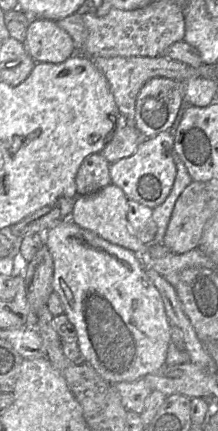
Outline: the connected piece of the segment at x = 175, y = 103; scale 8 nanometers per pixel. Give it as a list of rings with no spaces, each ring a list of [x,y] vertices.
[[[166,77],[149,79],[137,94],[135,127],[144,138],[171,129],[183,107],[182,84]]]

